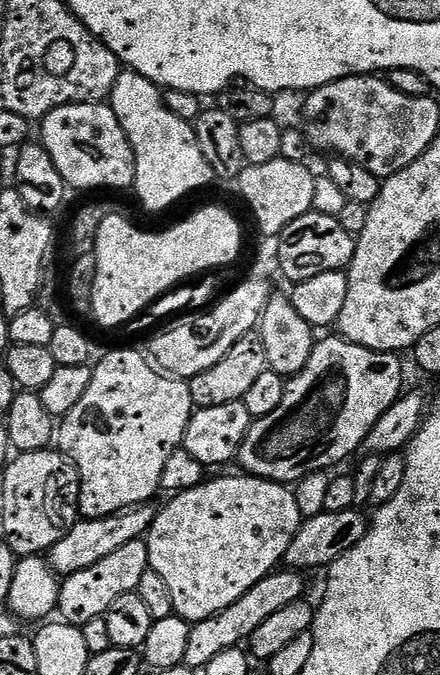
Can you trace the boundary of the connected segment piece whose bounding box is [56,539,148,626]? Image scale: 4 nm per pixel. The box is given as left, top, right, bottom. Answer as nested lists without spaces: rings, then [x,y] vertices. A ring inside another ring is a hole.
[[[138,539],[134,542],[126,542],[126,546],[122,546],[122,550],[114,550],[114,554],[102,558],[102,562],[97,562],[95,566],[89,566],[86,570],[78,570],[78,574],[63,577],[60,586],[60,597],[56,603],[59,619],[66,624],[83,626],[83,624],[92,621],[94,618],[104,616],[110,610],[110,606],[114,606],[117,598],[122,598],[122,594],[130,594],[136,590],[138,582],[142,582],[142,574],[146,574],[147,569],[148,545],[143,539]]]

